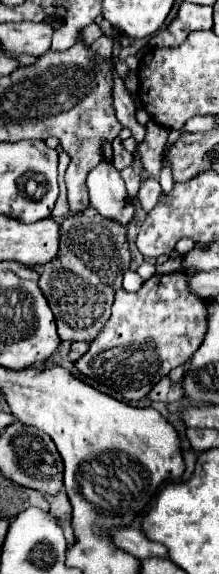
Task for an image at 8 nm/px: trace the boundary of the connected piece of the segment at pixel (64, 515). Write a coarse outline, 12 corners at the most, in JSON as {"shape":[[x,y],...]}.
{"shape":[[66,492],[46,496],[50,512],[60,520],[68,544],[74,544],[72,506]]}

